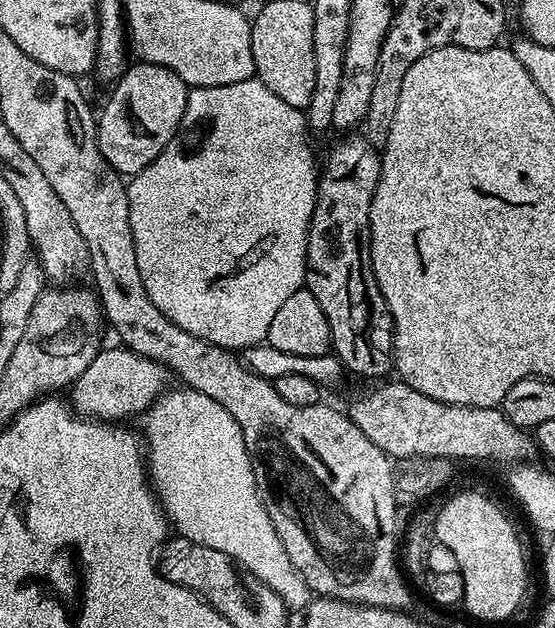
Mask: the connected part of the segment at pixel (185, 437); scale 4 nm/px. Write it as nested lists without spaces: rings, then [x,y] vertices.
[[[175,389],[165,391],[159,399],[153,402],[152,406],[148,408],[146,414],[143,416],[143,419],[145,419],[142,439],[146,444],[148,478],[156,498],[159,499],[161,507],[164,508],[164,514],[168,516],[169,524],[174,528],[175,534],[179,538],[201,543],[210,549],[218,549],[218,553],[226,553],[234,562],[241,564],[243,570],[249,571],[254,577],[258,577],[258,581],[270,585],[270,589],[274,589],[274,593],[278,593],[278,597],[282,597],[282,601],[288,607],[289,612],[303,612],[308,604],[312,602],[314,592],[306,585],[302,573],[298,573],[298,569],[294,569],[294,561],[290,561],[290,556],[286,553],[286,549],[282,549],[282,541],[270,521],[270,513],[266,513],[266,505],[262,501],[259,489],[256,487],[256,471],[252,467],[252,458],[248,456],[243,429],[238,425],[238,421],[234,421],[234,417],[230,417],[230,413],[221,403],[214,401],[210,397],[206,397],[206,393],[191,389],[180,390],[184,391],[175,391]]]

